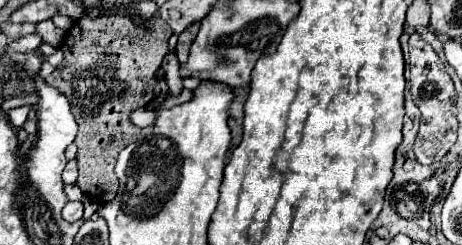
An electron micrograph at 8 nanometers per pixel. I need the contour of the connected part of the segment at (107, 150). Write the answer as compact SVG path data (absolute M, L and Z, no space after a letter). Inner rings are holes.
M82 17L74 23L74 27L66 33L62 41L64 59L56 67L52 75L52 85L68 97L72 105L74 119L78 123L78 178L76 185L86 193L92 201L98 205L110 203L116 197L118 191L118 179L114 175L114 165L118 153L130 145L138 137L138 127L130 121L132 111L138 107L146 107L154 101L154 85L156 85L156 71L160 69L160 63L168 51L168 39L172 35L172 29L168 29L164 19L156 17L156 29L152 33L144 33L144 29L136 29L136 25L130 23L128 17Z

